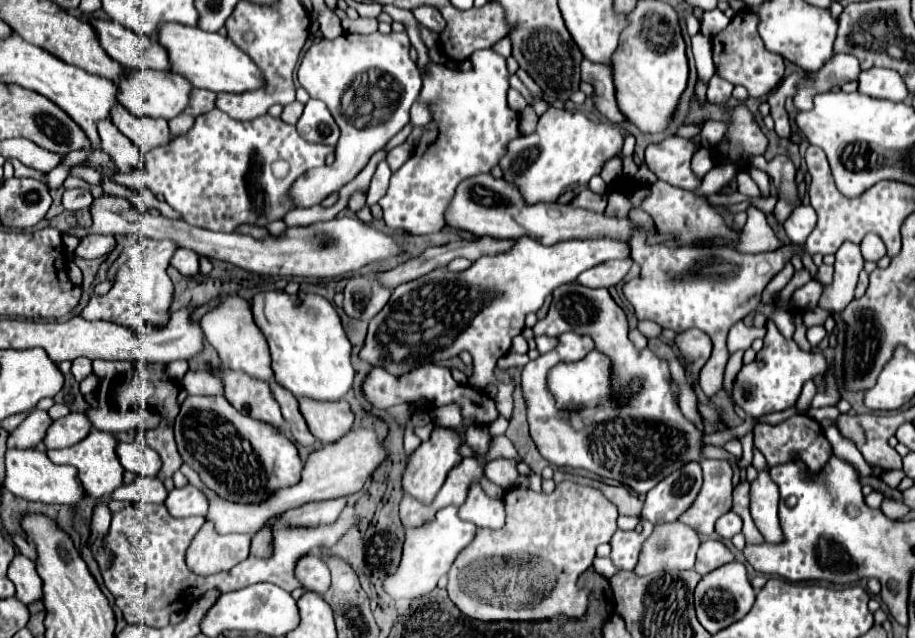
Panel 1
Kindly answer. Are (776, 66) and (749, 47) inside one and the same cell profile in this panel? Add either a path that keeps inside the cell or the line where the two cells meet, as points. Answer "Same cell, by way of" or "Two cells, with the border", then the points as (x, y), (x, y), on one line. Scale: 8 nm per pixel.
Same cell, by way of (760, 51)

